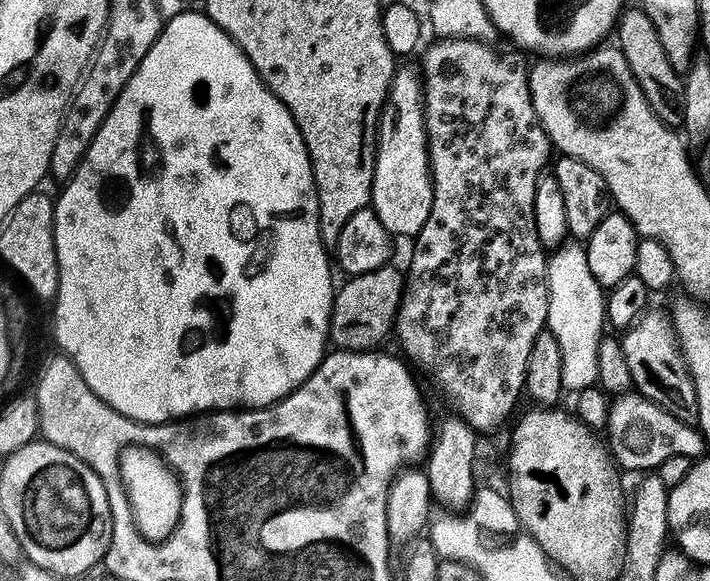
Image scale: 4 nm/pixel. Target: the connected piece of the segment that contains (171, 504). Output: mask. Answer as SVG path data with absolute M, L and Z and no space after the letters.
M129 446L120 452L120 477L128 495L136 529L144 535L145 540L155 542L167 538L178 522L184 501L184 489L179 476L169 468L159 452L153 452L151 448Z

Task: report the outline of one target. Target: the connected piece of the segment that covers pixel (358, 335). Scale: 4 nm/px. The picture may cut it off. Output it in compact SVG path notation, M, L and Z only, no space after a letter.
M395 263L384 264L378 270L366 270L366 274L348 276L345 284L335 289L332 313L328 323L329 341L337 349L346 352L370 352L381 347L384 339L393 335L400 299L404 296L406 276L395 268Z

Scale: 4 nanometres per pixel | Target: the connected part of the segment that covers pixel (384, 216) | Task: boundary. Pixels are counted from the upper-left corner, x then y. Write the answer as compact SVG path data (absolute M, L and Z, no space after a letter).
M397 67L384 100L384 108L380 111L380 127L376 130L376 161L370 207L376 213L378 222L386 226L388 235L393 238L415 238L422 226L426 226L432 205L432 167L428 161L428 135L424 129L424 86L421 73L415 67L412 68Z

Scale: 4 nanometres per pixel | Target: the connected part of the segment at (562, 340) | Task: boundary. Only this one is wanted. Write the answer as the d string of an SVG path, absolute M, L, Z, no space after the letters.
M580 242L565 243L551 253L547 278L548 322L546 328L557 339L558 349L561 350L561 386L564 390L573 388L573 393L579 394L583 388L593 387L598 381L598 346L606 335L606 292L591 274L585 245Z

